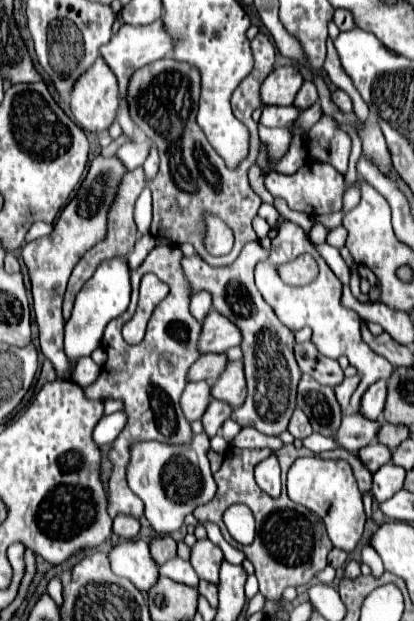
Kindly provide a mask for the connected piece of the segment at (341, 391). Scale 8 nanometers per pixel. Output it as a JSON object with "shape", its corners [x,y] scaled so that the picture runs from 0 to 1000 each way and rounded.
{"shape":[[[853,605],[853,609],[833,609],[819,622],[804,625],[804,628],[809,628],[809,641],[814,641],[824,660],[838,660],[838,654],[843,654],[843,641],[848,641],[853,628],[862,625],[862,615],[867,615],[867,609]]]}

